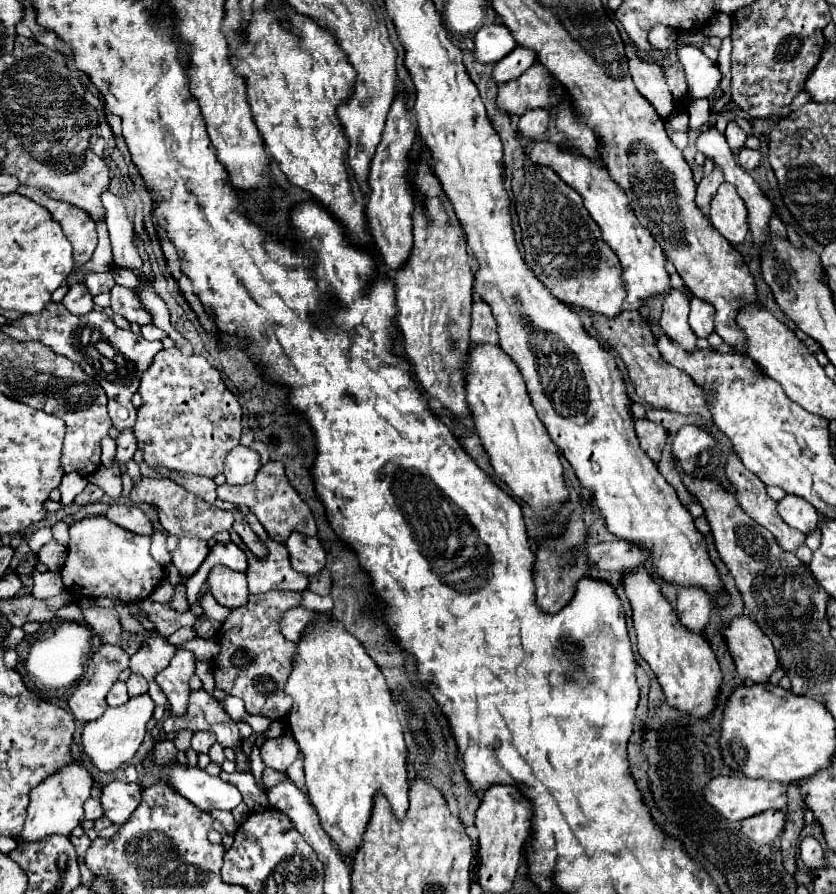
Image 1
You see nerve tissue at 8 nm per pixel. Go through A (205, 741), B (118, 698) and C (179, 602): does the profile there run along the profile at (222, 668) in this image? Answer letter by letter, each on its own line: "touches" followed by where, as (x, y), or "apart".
A: apart
B: apart
C: apart

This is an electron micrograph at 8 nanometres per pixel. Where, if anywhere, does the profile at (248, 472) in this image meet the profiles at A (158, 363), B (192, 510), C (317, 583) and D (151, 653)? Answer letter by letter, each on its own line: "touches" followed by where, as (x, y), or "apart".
A: touches (227, 454)
B: apart
C: apart
D: apart

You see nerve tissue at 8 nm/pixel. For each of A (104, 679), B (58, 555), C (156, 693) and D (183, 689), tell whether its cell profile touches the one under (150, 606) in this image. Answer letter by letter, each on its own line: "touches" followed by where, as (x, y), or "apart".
A: apart
B: apart
C: apart
D: apart

